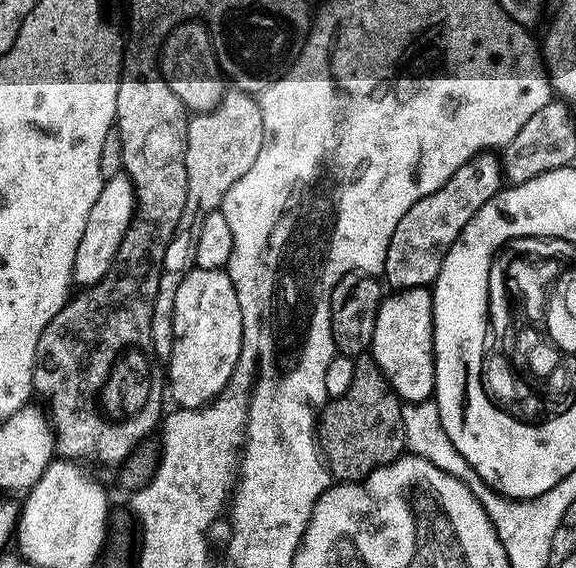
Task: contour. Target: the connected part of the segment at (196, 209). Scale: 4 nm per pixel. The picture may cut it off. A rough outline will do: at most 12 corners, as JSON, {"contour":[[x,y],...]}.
{"contour":[[230,88],[186,123],[188,200],[162,261],[192,266],[204,216],[260,156],[253,93]]}

